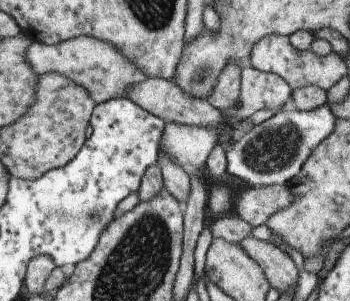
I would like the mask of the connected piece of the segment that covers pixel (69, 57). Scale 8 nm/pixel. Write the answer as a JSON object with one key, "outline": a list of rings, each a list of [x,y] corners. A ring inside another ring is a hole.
{"outline":[[[78,36],[52,45],[35,40],[27,49],[27,60],[40,76],[55,73],[72,80],[84,88],[96,104],[126,98],[129,88],[150,78],[118,46],[92,36]]]}

